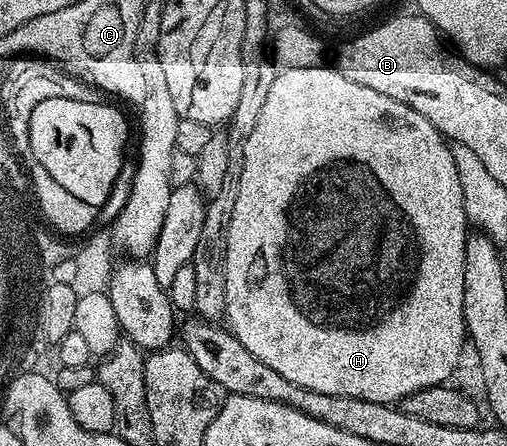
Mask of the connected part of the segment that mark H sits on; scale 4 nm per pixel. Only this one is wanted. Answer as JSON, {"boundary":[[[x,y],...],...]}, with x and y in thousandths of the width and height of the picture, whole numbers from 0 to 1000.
{"boundary":[[[635,146],[635,148],[629,148],[629,150],[607,150],[607,152],[606,152],[606,155],[582,155],[582,152],[580,152],[580,150],[564,150],[564,152],[560,152],[560,155],[554,155],[554,157],[548,157],[548,164],[546,164],[546,170],[544,170],[544,173],[542,173],[542,191],[535,191],[535,202],[533,202],[533,209],[531,209],[531,215],[529,215],[529,217],[527,217],[527,229],[523,229],[523,233],[521,233],[521,235],[519,235],[519,247],[515,247],[515,251],[511,251],[511,271],[503,271],[503,289],[495,289],[495,307],[487,307],[487,325],[485,325],[485,327],[483,327],[483,332],[481,332],[481,334],[479,334],[479,397],[471,397],[471,435],[467,435],[467,437],[465,437],[465,439],[464,439],[464,471],[460,471],[460,475],[456,475],[456,513],[448,513],[448,576],[446,576],[446,578],[444,578],[444,619],[446,619],[446,621],[448,621],[448,684],[446,684],[446,686],[444,686],[444,704],[442,704],[442,713],[444,713],[444,715],[446,715],[446,717],[450,717],[450,715],[452,715],[452,724],[450,724],[450,722],[448,722],[448,733],[450,733],[450,740],[454,740],[454,742],[458,742],[458,747],[460,747],[460,753],[462,753],[462,756],[465,756],[465,758],[467,758],[467,760],[469,760],[469,765],[473,765],[473,769],[475,769],[475,771],[477,771],[477,774],[479,774],[479,783],[487,783],[487,791],[495,791],[495,800],[511,800],[511,809],[519,809],[519,818],[527,818],[527,821],[531,821],[531,823],[533,823],[533,827],[544,827],[544,832],[546,832],[546,834],[548,834],[548,836],[552,836],[552,839],[554,839],[554,841],[556,841],[556,845],[566,845],[566,854],[582,854],[582,863],[590,863],[590,865],[592,865],[592,868],[596,868],[596,870],[598,870],[598,872],[621,872],[621,881],[645,881],[645,883],[647,883],[647,886],[682,886],[682,888],[684,888],[684,890],[708,890],[708,892],[710,892],[710,895],[714,895],[714,897],[716,897],[716,899],[740,899],[740,901],[742,901],[742,904],[765,904],[765,906],[769,906],[769,908],[783,908],[783,906],[789,906],[789,901],[791,901],[791,897],[795,897],[795,895],[801,895],[801,892],[803,892],[803,890],[805,890],[805,888],[807,888],[807,886],[809,886],[809,883],[811,883],[811,881],[819,881],[819,879],[821,879],[821,877],[832,877],[832,874],[834,874],[834,872],[842,872],[842,870],[844,870],[844,868],[866,868],[866,865],[872,865],[872,863],[878,863],[878,861],[884,861],[884,859],[886,859],[886,857],[888,857],[888,852],[892,852],[892,850],[886,850],[886,848],[890,848],[890,845],[892,845],[892,841],[893,841],[893,830],[897,830],[897,827],[899,827],[899,823],[901,823],[901,812],[905,812],[905,809],[907,809],[907,805],[909,805],[909,785],[913,785],[913,783],[915,783],[915,778],[921,778],[921,753],[919,753],[919,747],[917,747],[917,715],[915,715],[915,713],[913,713],[913,612],[915,612],[915,610],[917,610],[917,540],[919,540],[919,534],[921,534],[921,516],[919,516],[919,518],[917,518],[917,509],[919,509],[919,511],[921,511],[921,493],[919,493],[919,487],[917,487],[917,473],[915,473],[915,455],[913,455],[913,422],[911,422],[911,417],[909,417],[909,415],[907,415],[907,410],[905,410],[905,390],[903,390],[903,381],[901,381],[901,379],[899,379],[899,374],[897,374],[897,361],[893,361],[893,359],[892,359],[892,334],[890,334],[890,327],[888,327],[888,323],[886,323],[886,321],[884,321],[884,318],[882,318],[882,314],[880,314],[880,309],[878,309],[878,305],[876,305],[876,303],[870,303],[870,300],[866,300],[866,298],[864,298],[864,294],[862,294],[862,291],[860,291],[860,289],[858,289],[858,280],[850,280],[850,271],[842,271],[842,262],[834,262],[834,253],[819,253],[819,244],[811,244],[811,242],[809,242],[809,240],[805,240],[805,238],[803,238],[803,235],[795,235],[795,233],[793,233],[793,231],[789,231],[789,229],[787,229],[787,226],[779,226],[779,217],[755,217],[755,209],[740,209],[740,200],[724,200],[724,191],[706,191],[706,186],[702,186],[702,184],[700,184],[700,182],[684,182],[684,173],[677,173],[677,164],[675,164],[675,161],[673,161],[673,159],[669,159],[669,157],[665,157],[665,152],[663,152],[663,148],[657,148],[657,146]]]}

